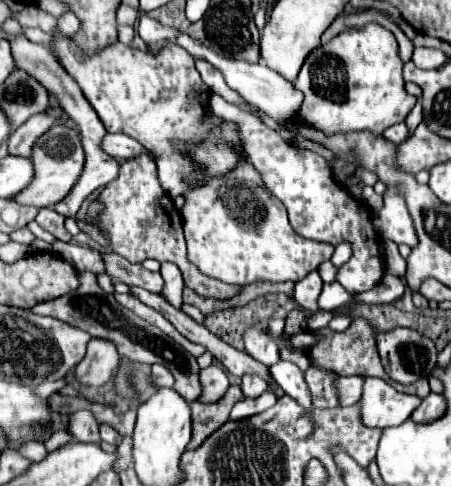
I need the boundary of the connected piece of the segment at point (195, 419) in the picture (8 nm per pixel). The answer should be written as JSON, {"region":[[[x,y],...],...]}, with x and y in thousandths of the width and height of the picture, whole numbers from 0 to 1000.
{"region":[[[510,792],[501,813],[479,825],[479,829],[443,829],[426,825],[421,846],[426,846],[426,903],[417,912],[417,924],[435,924],[483,874],[506,866],[510,842],[523,825],[537,821],[537,805],[528,792]]]}

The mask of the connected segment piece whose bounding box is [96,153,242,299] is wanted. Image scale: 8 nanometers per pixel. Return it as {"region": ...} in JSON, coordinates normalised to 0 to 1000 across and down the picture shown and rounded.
{"region":[[[324,315],[271,335],[257,372],[244,372],[217,409],[231,418],[231,434],[213,455],[239,475],[248,512],[288,541],[315,541],[324,533],[346,533],[355,541],[377,537],[404,558],[412,591],[421,591],[448,611],[510,615],[537,599],[532,586],[506,586],[443,562],[435,545],[417,537],[404,479],[404,447],[395,430],[386,430],[377,405],[368,405],[368,393],[355,385],[346,335]]]}

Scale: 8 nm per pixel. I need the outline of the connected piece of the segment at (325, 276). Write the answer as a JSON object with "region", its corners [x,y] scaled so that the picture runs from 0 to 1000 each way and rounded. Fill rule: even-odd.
{"region":[[[723,537],[723,541],[714,541],[714,545],[705,549],[705,562],[710,562],[710,570],[714,570],[718,582],[745,578],[745,558],[749,558],[749,553],[745,553],[732,537]]]}

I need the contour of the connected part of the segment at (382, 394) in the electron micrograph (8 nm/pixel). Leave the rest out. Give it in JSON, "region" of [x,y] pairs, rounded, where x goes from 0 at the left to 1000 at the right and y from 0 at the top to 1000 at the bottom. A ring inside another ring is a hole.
{"region":[[[812,776],[803,813],[803,866],[820,879],[869,879],[896,870],[936,829],[931,817],[887,809],[865,788]]]}

